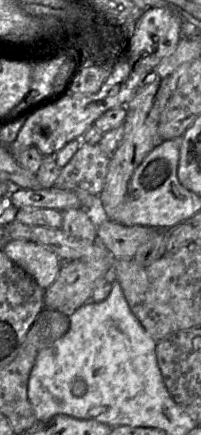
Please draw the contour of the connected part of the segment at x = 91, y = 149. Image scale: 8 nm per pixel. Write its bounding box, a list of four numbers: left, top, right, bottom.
[54,143,110,195]

